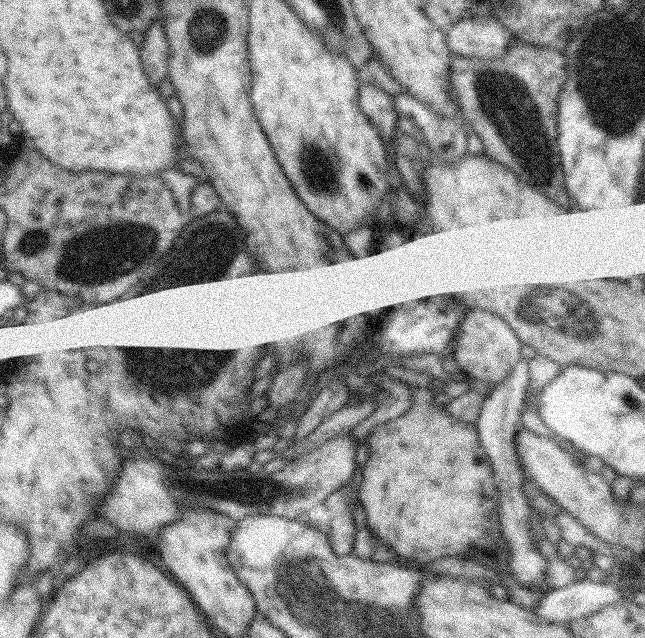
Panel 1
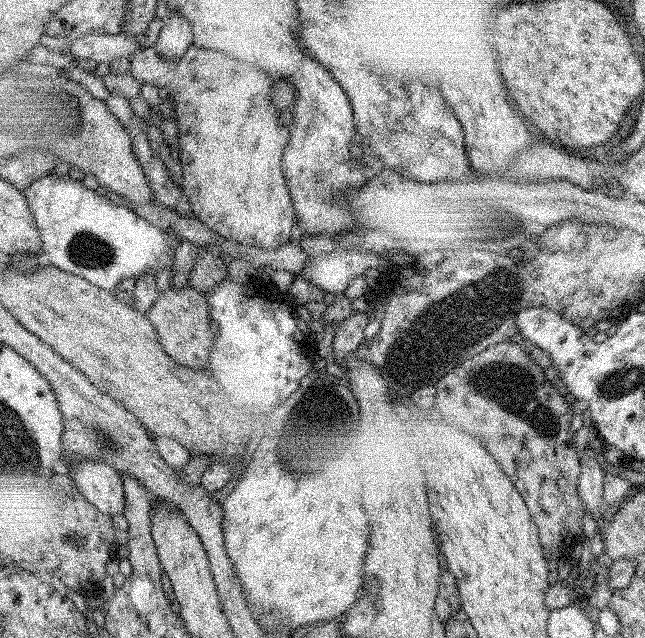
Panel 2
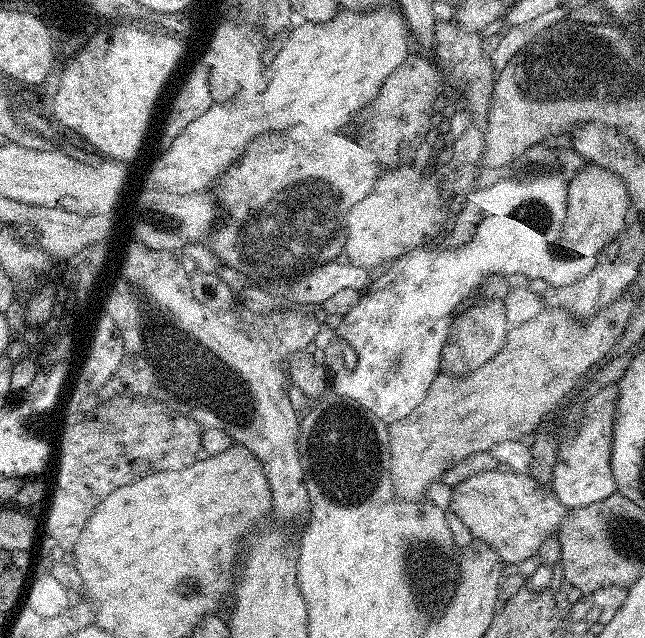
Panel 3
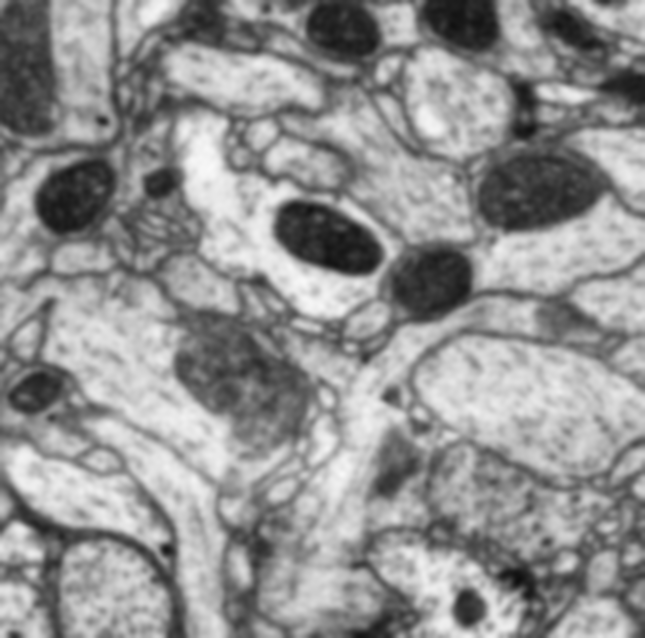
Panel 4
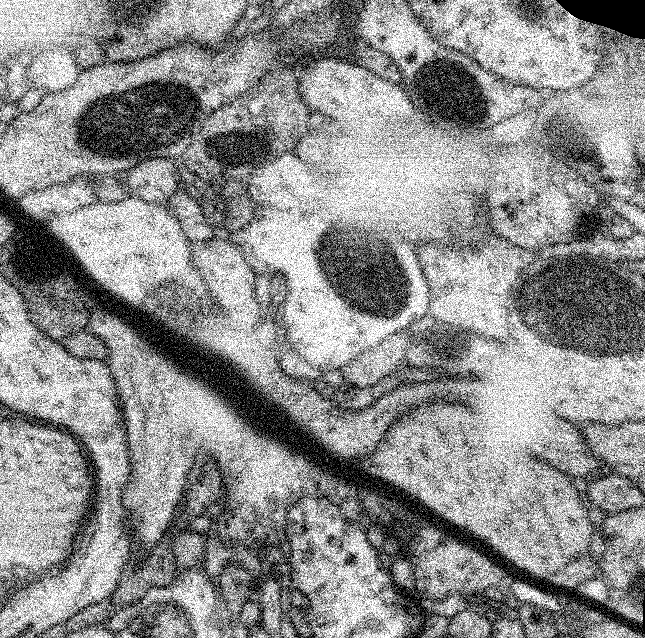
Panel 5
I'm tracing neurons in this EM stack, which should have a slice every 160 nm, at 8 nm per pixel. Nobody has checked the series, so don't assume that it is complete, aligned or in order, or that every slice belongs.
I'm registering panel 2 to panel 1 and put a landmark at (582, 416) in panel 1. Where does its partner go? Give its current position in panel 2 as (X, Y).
(102, 226)

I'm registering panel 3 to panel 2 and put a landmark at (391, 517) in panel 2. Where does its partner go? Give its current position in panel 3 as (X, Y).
(279, 558)

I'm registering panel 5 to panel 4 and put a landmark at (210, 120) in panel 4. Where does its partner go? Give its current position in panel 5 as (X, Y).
(293, 111)

